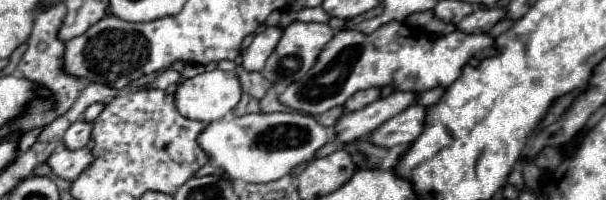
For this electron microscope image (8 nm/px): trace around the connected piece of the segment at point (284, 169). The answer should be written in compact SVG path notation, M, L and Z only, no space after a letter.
M299 111L293 113L253 113L233 121L215 121L205 127L197 143L221 165L231 179L243 179L247 183L269 183L289 175L301 163L313 159L313 155L329 141L329 129L323 127L317 117Z

